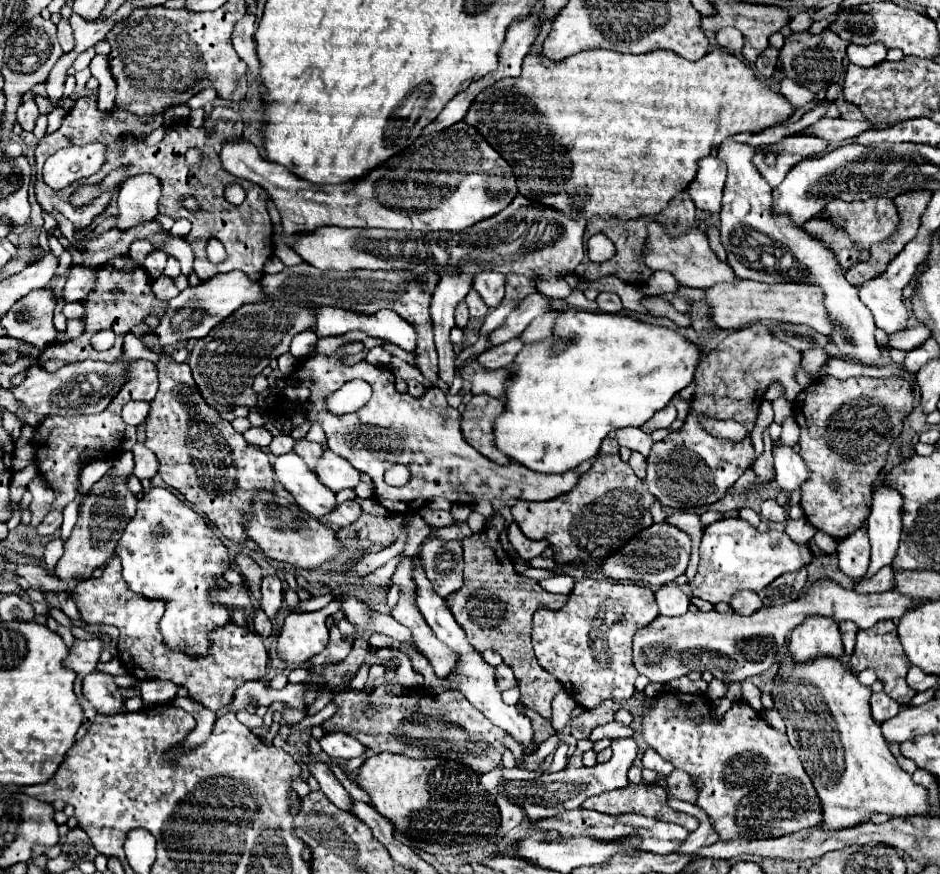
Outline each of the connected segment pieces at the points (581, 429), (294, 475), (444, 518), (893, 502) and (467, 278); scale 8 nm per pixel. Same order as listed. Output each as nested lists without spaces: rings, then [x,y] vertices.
[[[567,310],[557,318],[553,334],[555,338],[569,340],[569,346],[557,356],[553,356],[549,342],[523,346],[509,366],[509,370],[513,370],[513,380],[505,386],[505,414],[499,414],[497,422],[493,422],[497,448],[509,460],[545,474],[573,470],[581,462],[597,456],[599,444],[613,430],[643,426],[693,380],[701,354],[699,348],[689,344],[677,330],[641,322],[627,314]]]
[[[293,450],[275,460],[275,474],[305,512],[323,518],[337,508],[335,494],[317,480],[317,476],[305,466],[305,462],[301,462],[301,458],[297,458],[297,454],[293,454]]]
[[[423,508],[423,510],[421,510],[421,516],[425,518],[425,522],[427,522],[429,526],[435,526],[435,528],[445,528],[445,526],[455,524],[455,518],[451,516],[451,512],[445,512],[445,510]]]
[[[877,486],[873,492],[871,514],[867,518],[867,532],[871,540],[871,564],[865,578],[875,576],[883,566],[895,558],[901,538],[901,504],[903,498],[887,488]]]
[[[443,274],[431,302],[435,322],[435,348],[439,354],[439,378],[451,387],[455,378],[455,352],[449,340],[449,330],[455,326],[453,310],[471,290],[471,274]]]

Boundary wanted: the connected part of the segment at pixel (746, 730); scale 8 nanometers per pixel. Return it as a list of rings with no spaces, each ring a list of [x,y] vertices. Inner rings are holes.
[[[665,692],[653,698],[653,706],[643,704],[643,726],[641,732],[645,742],[659,752],[665,760],[673,762],[675,768],[691,774],[693,782],[697,782],[699,798],[697,806],[703,808],[713,828],[717,830],[721,840],[737,840],[737,838],[777,838],[801,828],[817,826],[821,822],[821,802],[817,802],[817,792],[813,790],[811,778],[805,774],[799,756],[789,744],[787,736],[773,730],[765,724],[759,712],[755,712],[747,702],[743,706],[731,706],[731,710],[723,716],[721,722],[711,718],[711,708],[707,700],[695,700],[693,704],[677,702],[677,694]]]

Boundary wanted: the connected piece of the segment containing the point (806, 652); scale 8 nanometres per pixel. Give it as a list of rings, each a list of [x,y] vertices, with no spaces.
[[[809,616],[791,632],[789,652],[795,660],[813,660],[817,656],[843,656],[839,624],[833,618]]]

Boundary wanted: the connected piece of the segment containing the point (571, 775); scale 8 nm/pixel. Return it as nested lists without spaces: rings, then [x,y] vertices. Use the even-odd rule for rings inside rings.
[[[615,738],[611,742],[611,747],[613,747],[613,758],[605,764],[597,764],[593,768],[565,768],[561,772],[539,776],[539,778],[535,778],[535,782],[531,782],[531,780],[527,780],[527,782],[509,780],[507,786],[505,786],[505,792],[515,804],[519,804],[525,810],[525,814],[531,820],[551,818],[551,816],[559,816],[565,810],[579,808],[587,798],[591,798],[595,794],[625,788],[629,784],[627,770],[633,766],[633,760],[637,758],[639,746],[633,738]]]

